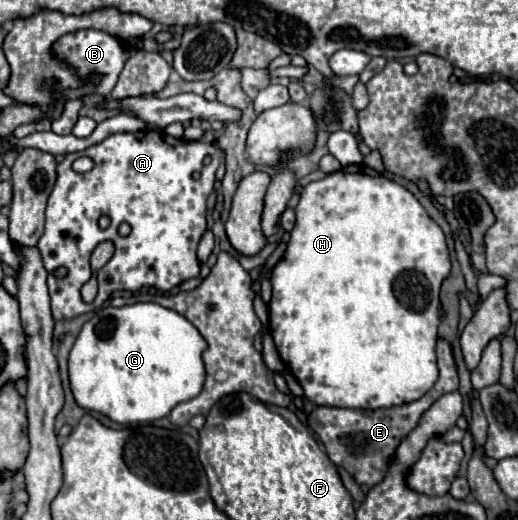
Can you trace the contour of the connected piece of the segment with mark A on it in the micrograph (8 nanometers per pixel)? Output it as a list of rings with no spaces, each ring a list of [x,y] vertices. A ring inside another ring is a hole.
[[[155,131],[113,133],[81,153],[65,155],[57,165],[57,183],[47,203],[45,231],[37,243],[48,272],[53,319],[63,321],[95,311],[113,291],[139,291],[141,287],[169,291],[183,281],[197,277],[197,245],[207,229],[205,201],[213,191],[219,163],[221,149],[217,145],[201,141],[187,143]],[[81,155],[95,159],[95,167],[89,173],[75,173],[71,169],[71,163]],[[207,155],[211,157],[211,163],[203,165]],[[195,171],[201,171],[199,179],[193,179]],[[101,215],[111,219],[107,229],[101,229],[97,223]],[[123,221],[131,225],[127,237],[117,233],[117,227]],[[101,241],[113,241],[115,255],[105,265],[105,277],[101,279],[97,299],[85,303],[81,299],[81,287],[91,279],[89,255]],[[59,267],[67,269],[65,277],[53,275]]]

